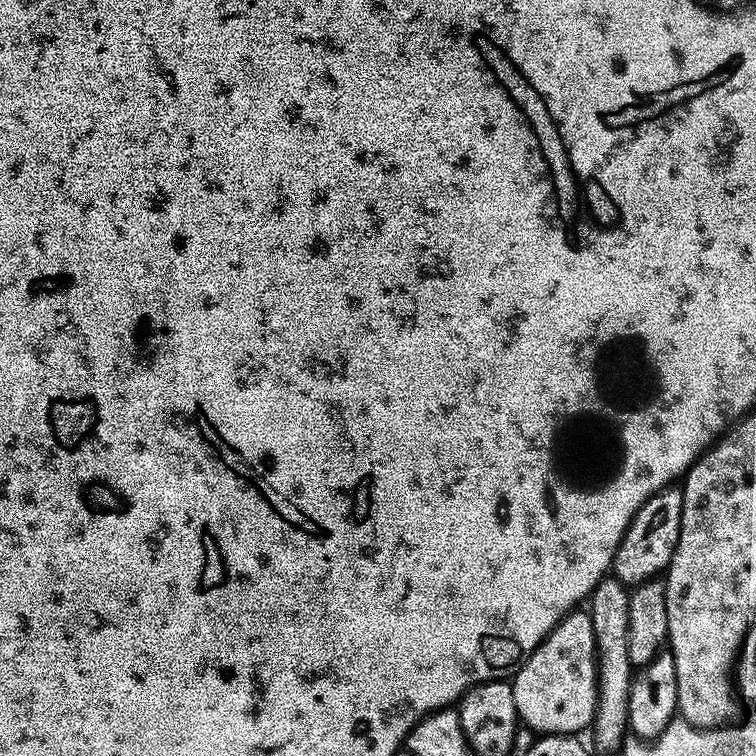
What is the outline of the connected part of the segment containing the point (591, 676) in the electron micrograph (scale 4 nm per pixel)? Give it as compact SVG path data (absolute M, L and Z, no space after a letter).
M573 610L556 623L548 636L515 669L510 683L514 690L516 715L536 734L580 734L591 725L596 716L596 689L598 673L596 670L596 639L594 622L586 610Z

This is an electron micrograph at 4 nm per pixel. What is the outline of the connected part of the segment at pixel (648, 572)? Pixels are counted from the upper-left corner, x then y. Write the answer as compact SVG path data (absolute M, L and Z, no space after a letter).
M665 486L651 496L634 514L622 542L612 559L611 573L625 586L645 584L659 577L672 561L678 546L678 534L682 522L683 491L676 486Z

